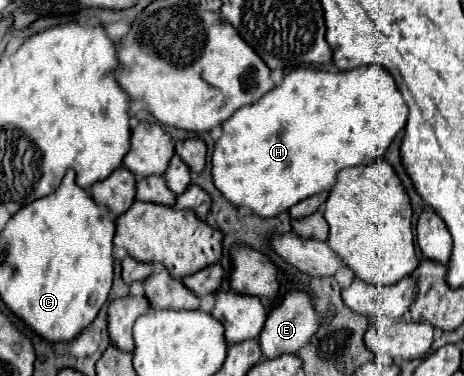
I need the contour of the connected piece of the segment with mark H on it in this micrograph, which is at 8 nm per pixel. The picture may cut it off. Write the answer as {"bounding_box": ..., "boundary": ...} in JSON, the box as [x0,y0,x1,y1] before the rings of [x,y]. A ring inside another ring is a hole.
{"bounding_box":[212,65,408,217],"boundary":[[[364,65],[354,71],[316,71],[294,69],[284,81],[268,91],[256,105],[238,109],[224,121],[224,135],[212,153],[212,179],[222,195],[236,207],[248,207],[260,217],[276,217],[302,199],[330,191],[338,171],[366,165],[382,157],[392,139],[406,125],[408,107],[386,69]]]}

